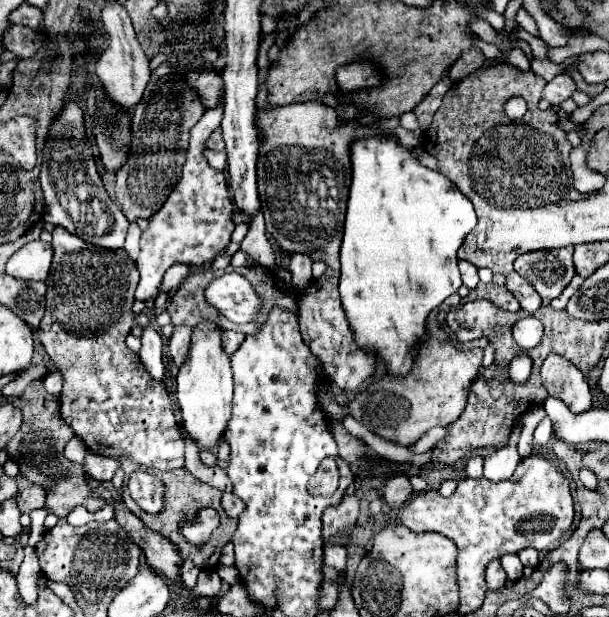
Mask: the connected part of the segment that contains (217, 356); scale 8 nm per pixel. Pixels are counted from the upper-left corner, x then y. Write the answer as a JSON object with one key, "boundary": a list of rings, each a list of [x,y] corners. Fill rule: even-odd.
{"boundary":[[[204,321],[194,327],[190,355],[176,377],[176,397],[182,409],[184,435],[198,447],[198,451],[218,449],[228,427],[228,419],[232,417],[232,391],[234,379],[230,359],[220,347],[220,329],[214,323]]]}

